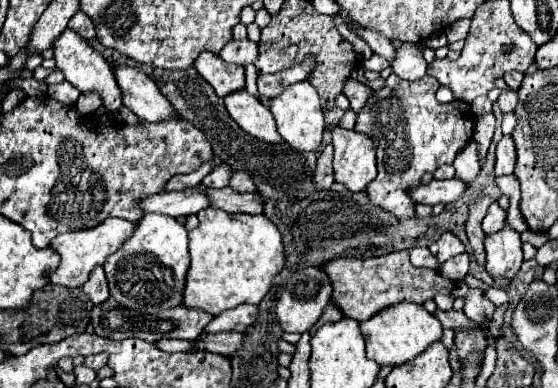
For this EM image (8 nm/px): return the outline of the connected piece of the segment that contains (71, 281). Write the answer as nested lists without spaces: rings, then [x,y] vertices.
[[[110,217],[106,221],[102,221],[98,227],[92,229],[82,229],[82,231],[70,231],[70,233],[62,233],[54,239],[54,243],[50,243],[58,255],[62,257],[60,267],[50,273],[50,283],[54,285],[64,285],[64,287],[82,287],[82,283],[86,283],[86,279],[90,277],[90,271],[96,265],[104,265],[106,259],[118,251],[118,247],[122,247],[122,243],[132,235],[136,223],[130,223],[126,219],[118,219],[118,217]]]

